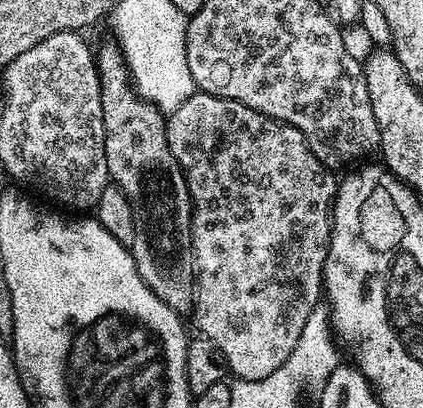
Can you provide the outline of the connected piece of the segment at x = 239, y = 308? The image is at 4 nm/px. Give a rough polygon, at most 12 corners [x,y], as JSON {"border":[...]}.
{"border":[[195,91],[197,332],[272,375],[324,297],[335,174],[304,135]]}

